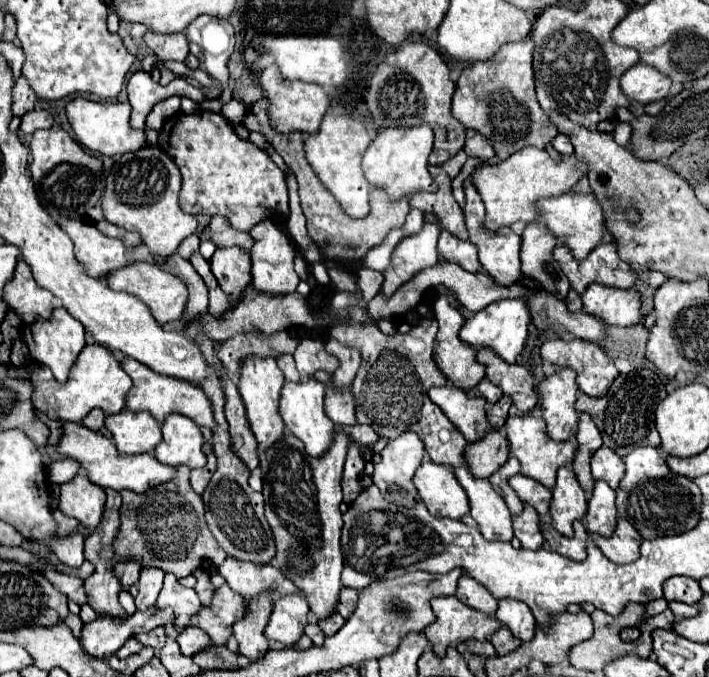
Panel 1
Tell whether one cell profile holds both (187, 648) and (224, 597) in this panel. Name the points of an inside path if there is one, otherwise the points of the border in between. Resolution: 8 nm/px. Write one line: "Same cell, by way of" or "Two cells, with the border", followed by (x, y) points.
Two cells, with the border (194, 623), (201, 630), (203, 630), (205, 634), (207, 634), (208, 639), (211, 639), (212, 645)

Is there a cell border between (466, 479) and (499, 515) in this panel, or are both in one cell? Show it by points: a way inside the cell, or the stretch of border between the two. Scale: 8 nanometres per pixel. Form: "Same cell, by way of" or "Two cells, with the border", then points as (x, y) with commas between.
Same cell, by way of (499, 517)

